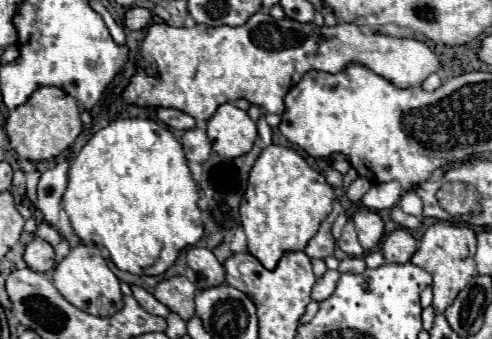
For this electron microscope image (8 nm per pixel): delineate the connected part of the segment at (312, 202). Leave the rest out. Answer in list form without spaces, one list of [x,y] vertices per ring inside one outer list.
[[[270,144],[268,148],[264,148],[264,152],[258,156],[256,164],[252,166],[250,178],[248,178],[248,188],[240,202],[240,224],[242,224],[246,240],[248,240],[248,252],[254,258],[258,258],[268,270],[276,268],[276,264],[284,252],[288,252],[288,250],[296,252],[296,250],[306,248],[308,240],[318,232],[322,220],[330,214],[332,200],[334,200],[334,190],[326,184],[324,174],[312,170],[296,150],[278,146],[278,144]]]

